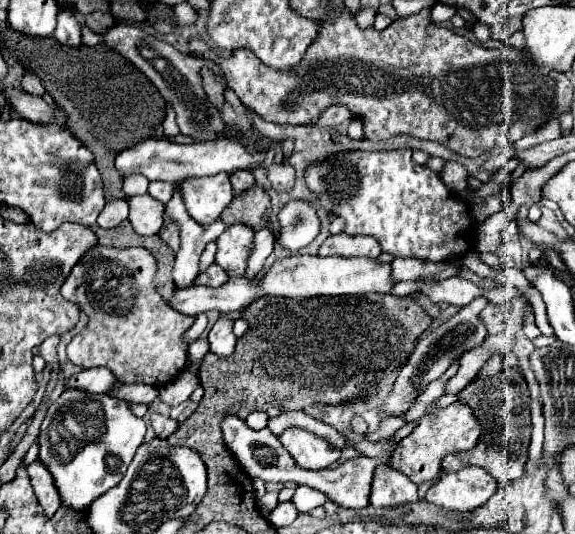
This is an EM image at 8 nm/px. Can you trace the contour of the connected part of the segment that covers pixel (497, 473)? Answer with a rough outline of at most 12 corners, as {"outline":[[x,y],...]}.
{"outline":[[501,375],[459,393],[483,423],[475,449],[445,471],[477,465],[507,487],[523,475],[531,441],[529,389]]}

